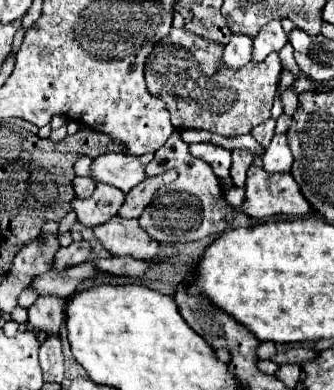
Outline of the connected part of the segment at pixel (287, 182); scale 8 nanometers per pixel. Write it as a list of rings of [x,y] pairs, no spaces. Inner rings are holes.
[[[186,129],[182,131],[182,141],[186,143],[212,143],[218,147],[224,147],[230,151],[234,149],[252,149],[254,151],[254,163],[248,167],[248,179],[246,179],[246,201],[242,205],[242,211],[248,213],[250,217],[270,217],[270,215],[312,215],[314,207],[306,201],[302,195],[298,183],[290,173],[268,173],[262,167],[262,153],[264,147],[252,137],[252,135],[240,135],[240,137],[220,137],[216,133],[208,133],[202,129]]]

